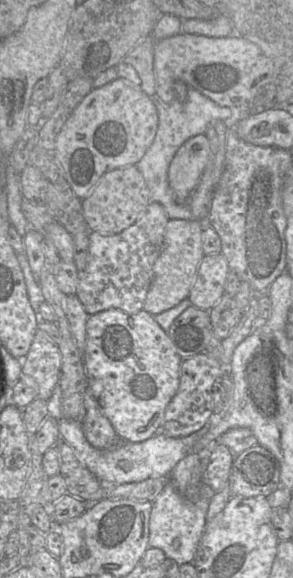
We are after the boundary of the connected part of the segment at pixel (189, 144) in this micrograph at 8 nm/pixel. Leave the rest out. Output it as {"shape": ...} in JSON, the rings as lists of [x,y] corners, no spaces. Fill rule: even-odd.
{"shape":[[[205,134],[191,137],[177,150],[168,169],[168,182],[176,203],[185,203],[194,191],[209,155],[210,143]]]}

